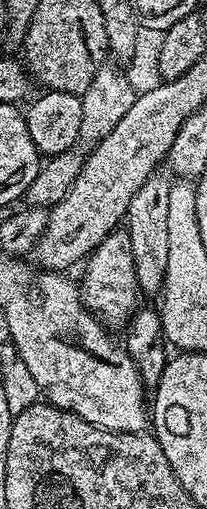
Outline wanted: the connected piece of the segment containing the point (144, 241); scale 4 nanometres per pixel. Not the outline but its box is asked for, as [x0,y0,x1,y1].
[126,174,171,297]

